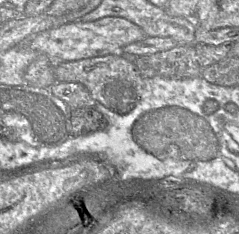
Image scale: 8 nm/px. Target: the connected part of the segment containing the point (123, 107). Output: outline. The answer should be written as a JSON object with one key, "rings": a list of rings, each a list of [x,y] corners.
{"rings":[[[110,54],[69,62],[55,62],[54,77],[56,82],[82,84],[95,101],[119,114],[131,112],[139,102],[143,92],[144,77],[140,74],[136,64],[128,61],[121,54]]]}

